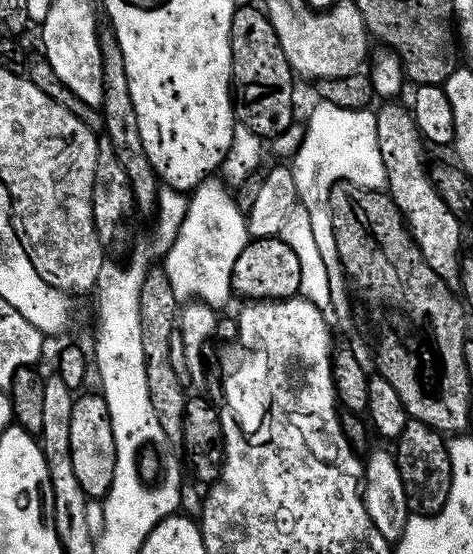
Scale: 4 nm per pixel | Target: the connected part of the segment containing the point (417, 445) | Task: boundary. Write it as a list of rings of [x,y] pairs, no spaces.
[[[407,419],[404,430],[396,441],[396,459],[400,478],[404,482],[404,494],[415,517],[434,516],[444,506],[450,493],[450,455],[443,433],[429,428],[424,422]]]

